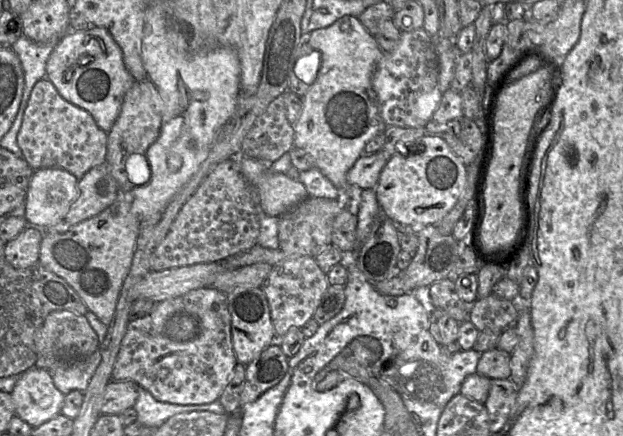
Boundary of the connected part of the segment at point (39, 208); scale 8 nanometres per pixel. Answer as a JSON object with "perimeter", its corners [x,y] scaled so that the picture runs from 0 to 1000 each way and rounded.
{"perimeter":[[[96,385],[56,390],[40,456],[45,514],[71,525],[95,511],[125,452],[125,417]]]}

